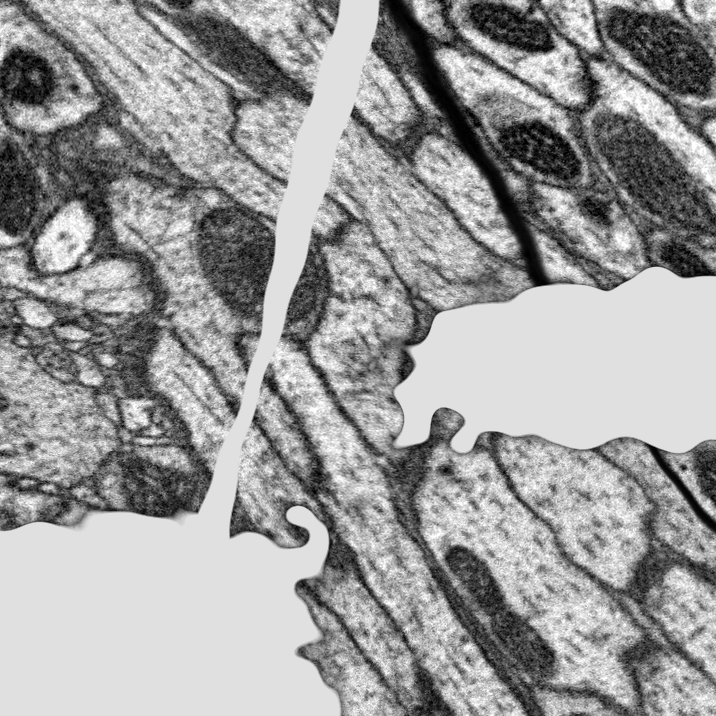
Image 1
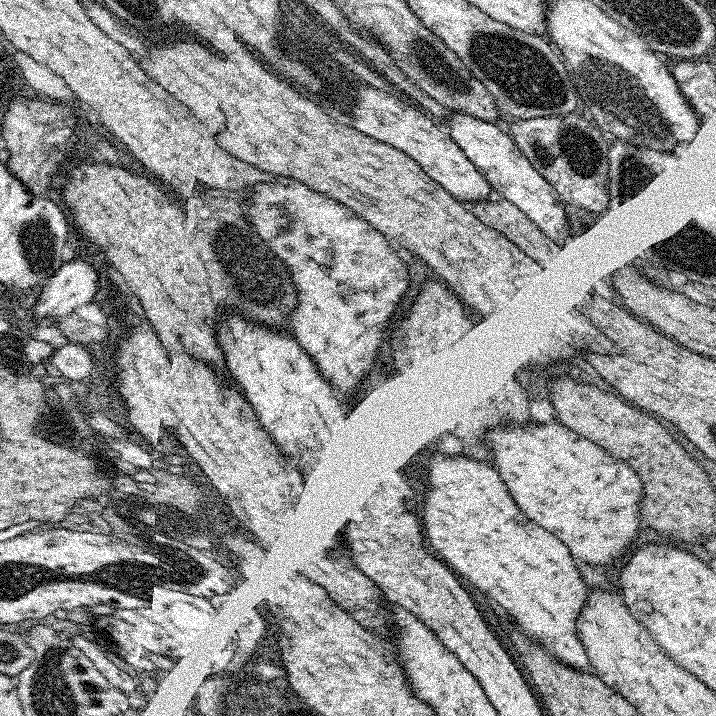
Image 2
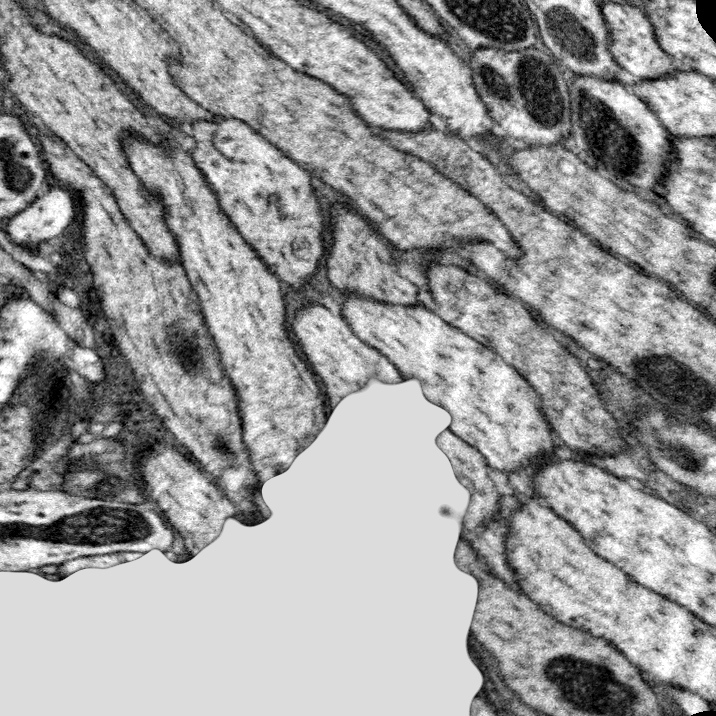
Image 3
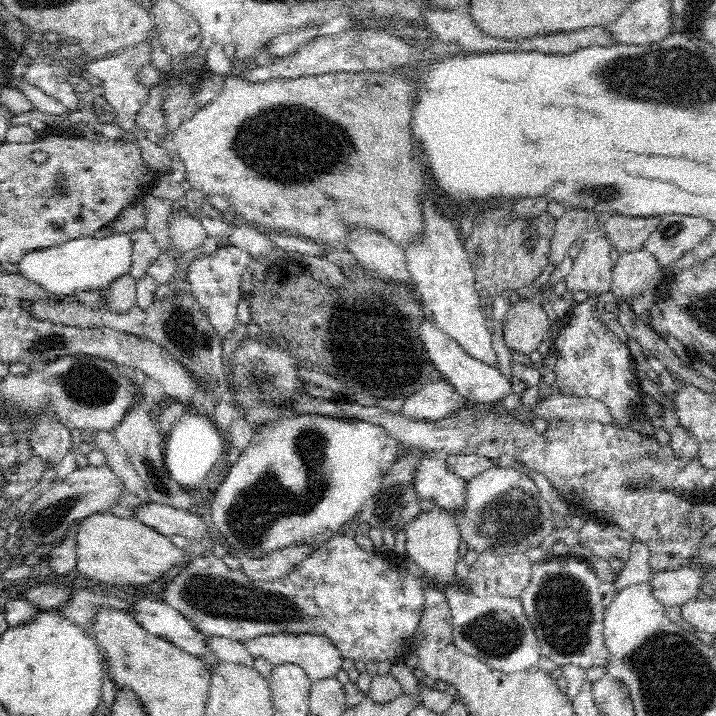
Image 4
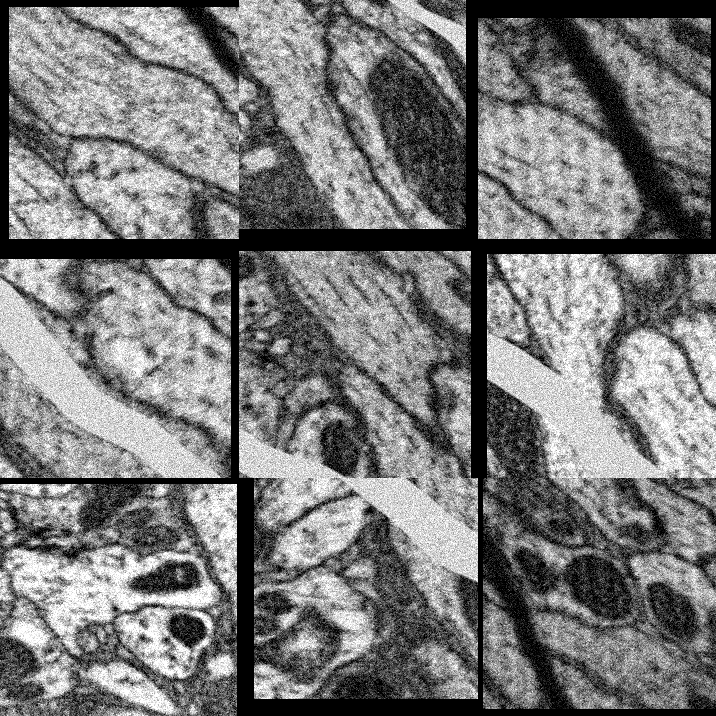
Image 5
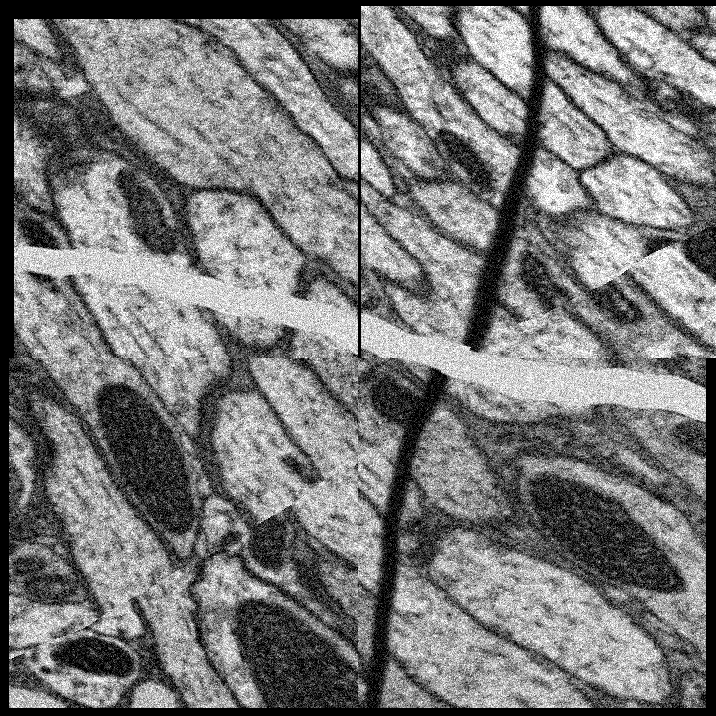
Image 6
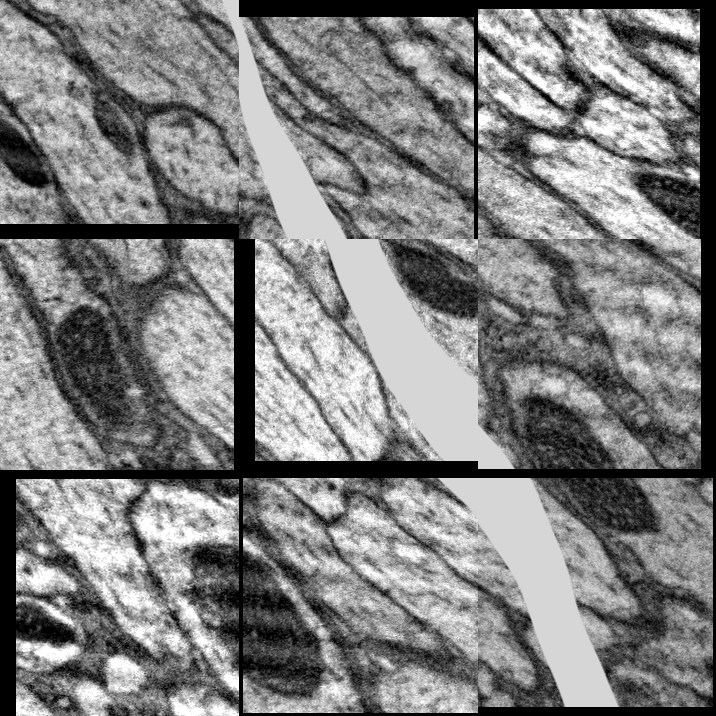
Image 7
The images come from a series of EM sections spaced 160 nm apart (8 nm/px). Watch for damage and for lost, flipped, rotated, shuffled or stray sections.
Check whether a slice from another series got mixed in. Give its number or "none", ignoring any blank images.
4

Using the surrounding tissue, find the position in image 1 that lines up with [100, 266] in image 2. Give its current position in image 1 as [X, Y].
[75, 244]

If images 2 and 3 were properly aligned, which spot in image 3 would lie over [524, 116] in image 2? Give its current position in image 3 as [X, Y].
[502, 64]

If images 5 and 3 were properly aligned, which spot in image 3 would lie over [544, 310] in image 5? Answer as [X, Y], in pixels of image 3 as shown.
[185, 249]

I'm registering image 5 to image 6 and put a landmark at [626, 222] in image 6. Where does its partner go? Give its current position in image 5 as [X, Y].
[715, 590]

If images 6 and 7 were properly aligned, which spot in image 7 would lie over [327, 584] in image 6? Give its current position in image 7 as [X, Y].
[291, 534]

